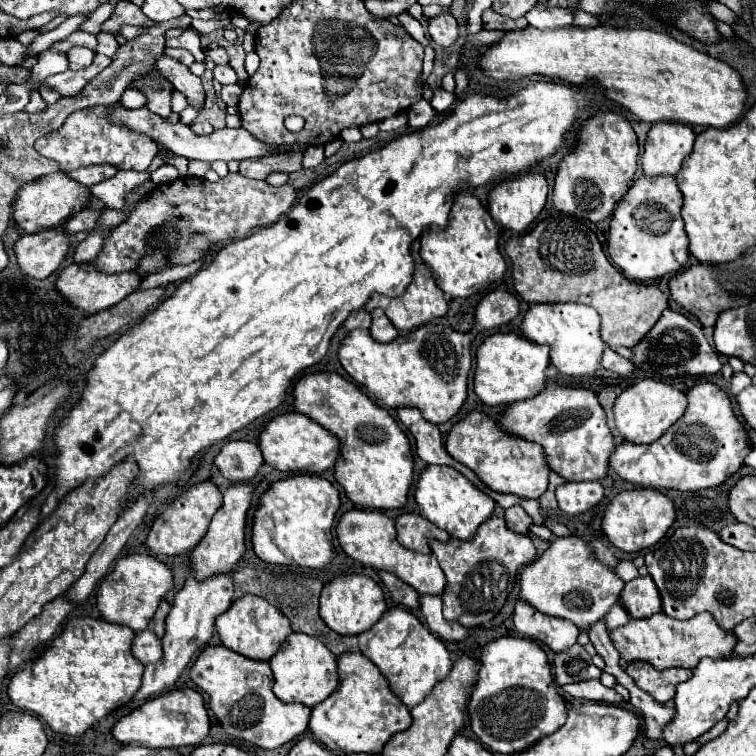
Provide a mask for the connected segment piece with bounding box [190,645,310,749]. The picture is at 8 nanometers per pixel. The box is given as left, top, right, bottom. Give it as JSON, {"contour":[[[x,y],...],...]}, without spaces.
{"contour":[[[208,645],[194,661],[190,679],[208,695],[208,705],[222,729],[236,739],[250,741],[262,749],[278,749],[308,727],[310,709],[306,705],[286,705],[272,693],[272,669],[266,661],[248,659],[224,645]]]}

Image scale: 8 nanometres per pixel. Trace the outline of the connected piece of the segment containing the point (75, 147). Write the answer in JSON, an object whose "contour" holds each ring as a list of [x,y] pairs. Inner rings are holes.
{"contour":[[[98,105],[72,113],[58,131],[42,135],[36,141],[36,151],[48,159],[54,159],[64,173],[98,163],[116,165],[118,169],[146,171],[158,153],[158,145],[150,143],[150,139],[146,139],[144,135],[134,135],[134,131],[126,131],[124,127],[114,127],[114,123],[106,123],[106,119],[102,119],[102,105]]]}

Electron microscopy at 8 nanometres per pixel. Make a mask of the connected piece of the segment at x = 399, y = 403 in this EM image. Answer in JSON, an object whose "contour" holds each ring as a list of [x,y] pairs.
{"contour":[[[492,291],[488,293],[476,307],[476,325],[472,327],[470,333],[458,333],[450,327],[444,327],[444,325],[436,325],[436,323],[428,323],[428,325],[422,325],[418,327],[416,331],[412,333],[402,333],[398,335],[394,341],[390,343],[378,343],[370,337],[368,331],[352,331],[340,351],[338,351],[338,359],[342,363],[342,367],[346,369],[346,373],[360,385],[364,385],[382,405],[386,407],[416,407],[422,411],[422,417],[434,425],[440,425],[440,423],[446,423],[450,421],[454,415],[458,415],[458,411],[462,409],[466,397],[468,397],[468,373],[470,373],[470,367],[472,367],[472,359],[470,359],[470,345],[472,341],[482,333],[482,331],[488,331],[488,329],[494,329],[494,327],[500,327],[500,325],[506,325],[510,323],[514,317],[518,317],[520,313],[520,301],[508,293],[508,291]]]}

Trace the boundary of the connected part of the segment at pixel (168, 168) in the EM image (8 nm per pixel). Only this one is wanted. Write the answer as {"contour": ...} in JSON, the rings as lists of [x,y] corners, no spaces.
{"contour":[[[162,165],[158,167],[152,175],[154,185],[164,185],[164,183],[172,183],[174,179],[178,179],[178,169],[174,165]]]}

